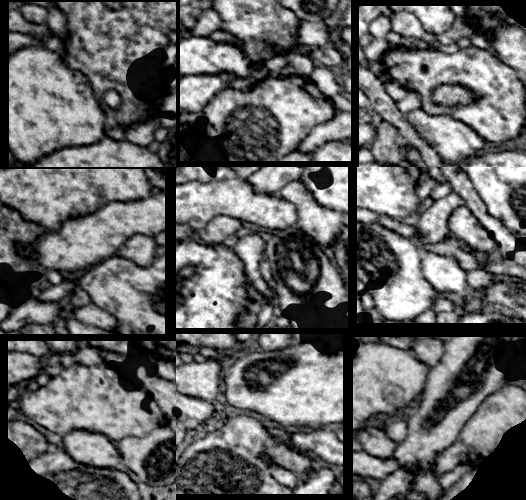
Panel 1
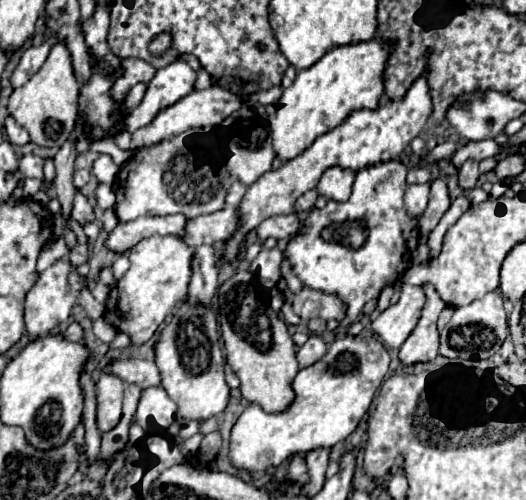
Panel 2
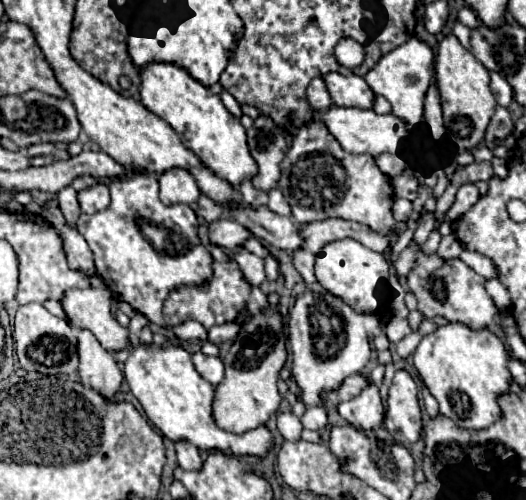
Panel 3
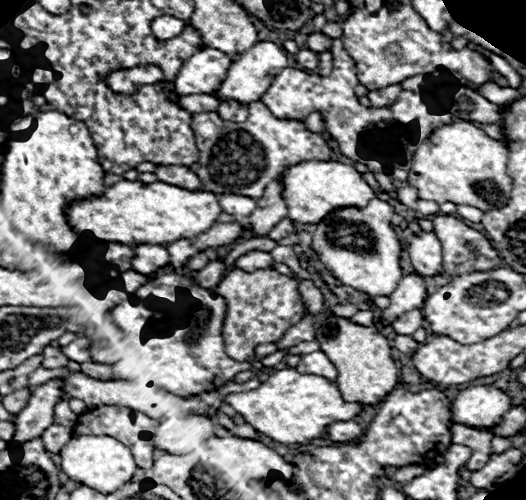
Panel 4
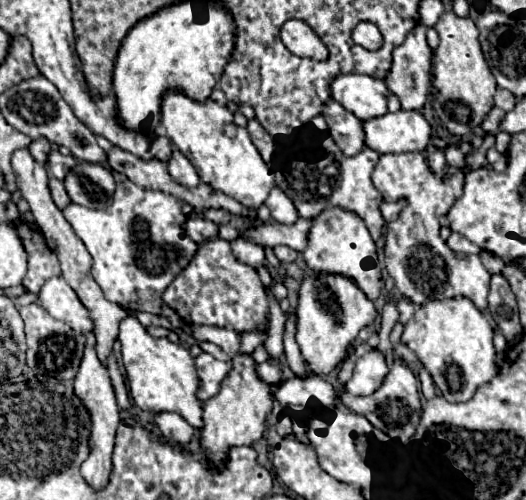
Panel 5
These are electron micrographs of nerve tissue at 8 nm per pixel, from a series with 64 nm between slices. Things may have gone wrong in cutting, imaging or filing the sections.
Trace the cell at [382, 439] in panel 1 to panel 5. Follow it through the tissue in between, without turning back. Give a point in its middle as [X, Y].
[174, 427]

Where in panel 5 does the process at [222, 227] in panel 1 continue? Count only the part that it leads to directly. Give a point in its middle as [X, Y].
[200, 230]

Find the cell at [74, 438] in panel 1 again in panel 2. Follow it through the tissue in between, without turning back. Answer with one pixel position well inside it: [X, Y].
[520, 268]

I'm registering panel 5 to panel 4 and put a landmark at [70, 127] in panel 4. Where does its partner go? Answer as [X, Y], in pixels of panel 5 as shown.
[230, 29]

